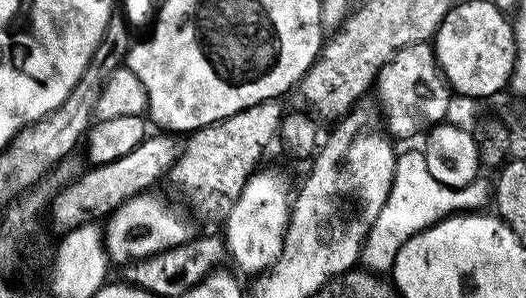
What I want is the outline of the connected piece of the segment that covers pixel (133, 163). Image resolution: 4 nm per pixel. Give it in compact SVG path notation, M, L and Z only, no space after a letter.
M155 132L143 139L133 152L121 156L121 160L106 162L100 166L92 165L56 194L49 207L49 218L59 229L59 232L77 229L86 222L106 219L118 206L125 204L131 198L150 191L151 186L159 177L170 171L171 165L179 155L181 146L174 142L172 135L167 132Z

